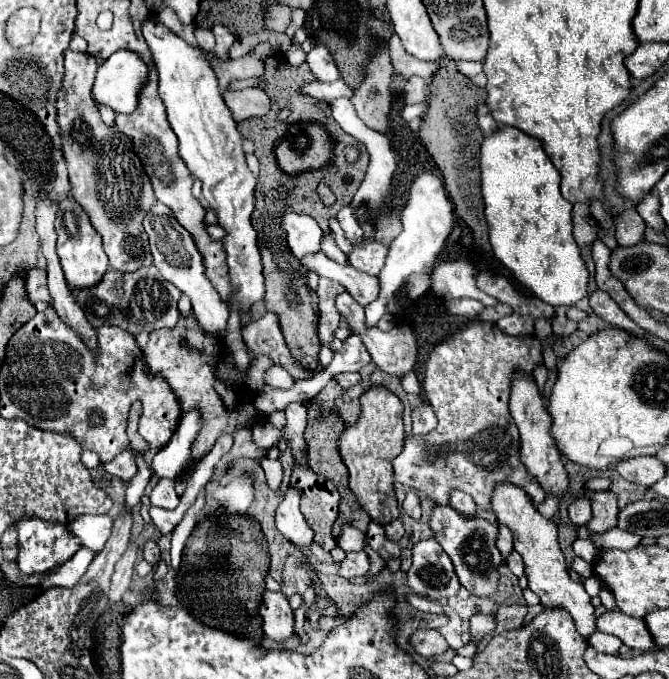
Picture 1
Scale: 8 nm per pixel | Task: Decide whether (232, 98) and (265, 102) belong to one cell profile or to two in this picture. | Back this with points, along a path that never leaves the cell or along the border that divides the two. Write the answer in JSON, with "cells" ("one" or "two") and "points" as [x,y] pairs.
{"cells":"one","points":[[248,96]]}

